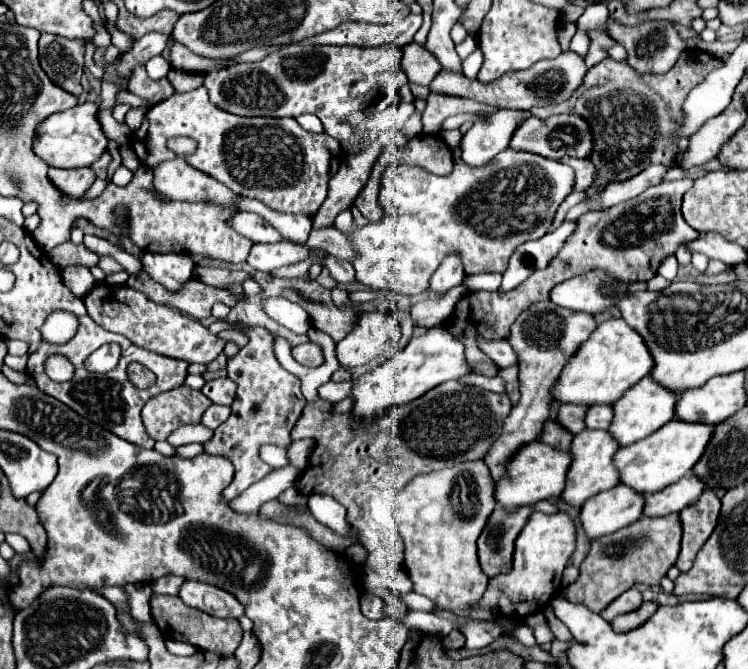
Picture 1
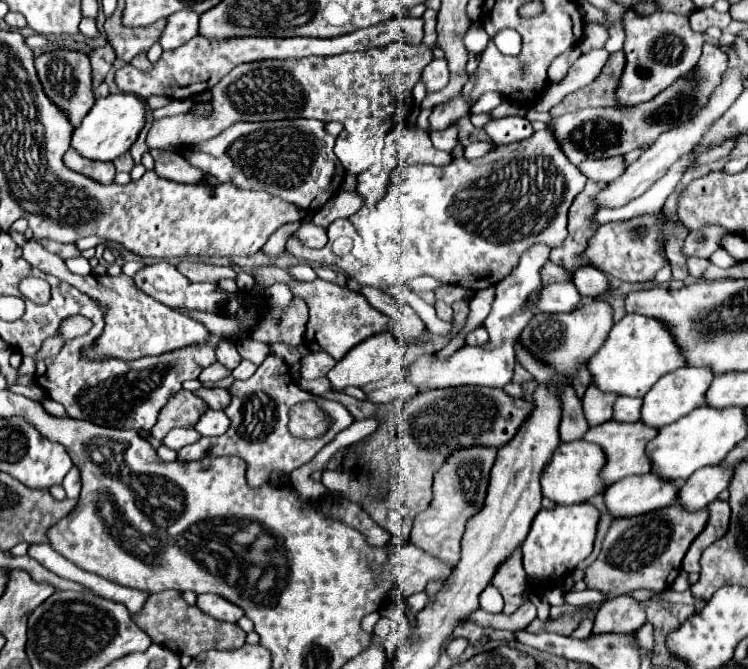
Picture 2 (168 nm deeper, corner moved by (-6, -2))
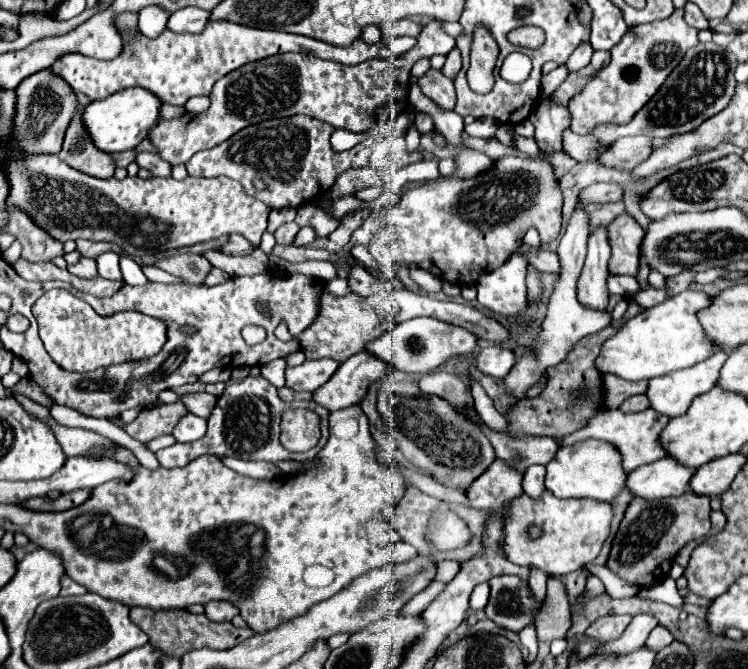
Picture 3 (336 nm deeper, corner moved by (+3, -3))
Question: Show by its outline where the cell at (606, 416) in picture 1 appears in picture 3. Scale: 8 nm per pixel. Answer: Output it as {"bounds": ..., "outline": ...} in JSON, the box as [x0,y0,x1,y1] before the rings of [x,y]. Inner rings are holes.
{"bounds":[620,394,650,412],"outline":[[[644,394],[630,396],[630,398],[624,400],[622,406],[620,406],[620,410],[624,410],[624,412],[642,412],[642,410],[646,410],[646,408],[650,408],[650,400],[648,400],[648,396],[644,396]]]}

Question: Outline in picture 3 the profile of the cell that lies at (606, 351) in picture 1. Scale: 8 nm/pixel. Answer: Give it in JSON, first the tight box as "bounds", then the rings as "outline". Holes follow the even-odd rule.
{"bounds":[596,290,718,380],"outline":[[[684,290],[674,298],[664,300],[662,304],[640,312],[638,316],[626,320],[616,336],[604,342],[602,352],[596,360],[598,370],[604,374],[616,374],[624,380],[650,380],[656,376],[670,374],[674,370],[690,368],[714,352],[718,352],[718,344],[714,344],[702,324],[698,322],[698,312],[710,306],[710,296],[706,292]]]}

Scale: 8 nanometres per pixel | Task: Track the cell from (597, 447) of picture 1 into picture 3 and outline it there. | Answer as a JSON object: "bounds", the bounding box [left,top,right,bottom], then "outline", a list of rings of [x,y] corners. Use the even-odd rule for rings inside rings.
{"bounds":[560,408,670,472],"outline":[[[648,408],[648,410],[642,410],[642,412],[622,412],[622,410],[608,410],[608,412],[602,412],[598,414],[596,418],[592,418],[588,422],[588,426],[584,426],[582,430],[566,436],[560,444],[562,446],[568,446],[568,444],[574,444],[574,442],[580,442],[584,438],[598,438],[598,440],[606,440],[610,444],[614,444],[622,458],[624,458],[624,468],[626,472],[632,472],[644,464],[650,464],[654,460],[660,460],[666,456],[666,450],[664,446],[660,444],[660,432],[666,428],[670,418],[662,416],[660,412]]]}

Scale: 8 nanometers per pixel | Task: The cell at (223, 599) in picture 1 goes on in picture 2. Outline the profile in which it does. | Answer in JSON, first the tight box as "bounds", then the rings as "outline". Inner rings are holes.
{"bounds":[197,593,243,623],"outline":[[[215,593],[197,595],[197,607],[203,613],[207,613],[207,615],[219,619],[219,621],[235,621],[237,623],[243,617],[241,607],[231,605],[227,599],[223,599],[223,597],[215,595]]]}

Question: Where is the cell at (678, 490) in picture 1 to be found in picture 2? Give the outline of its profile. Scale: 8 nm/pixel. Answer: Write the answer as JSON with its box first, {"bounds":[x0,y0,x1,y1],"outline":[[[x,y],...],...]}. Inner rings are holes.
{"bounds":[677,465,731,511],"outline":[[[719,465],[695,471],[695,475],[691,475],[683,487],[679,487],[677,505],[681,505],[685,511],[705,509],[707,503],[715,501],[717,495],[727,489],[731,475],[731,469],[723,469]]]}

